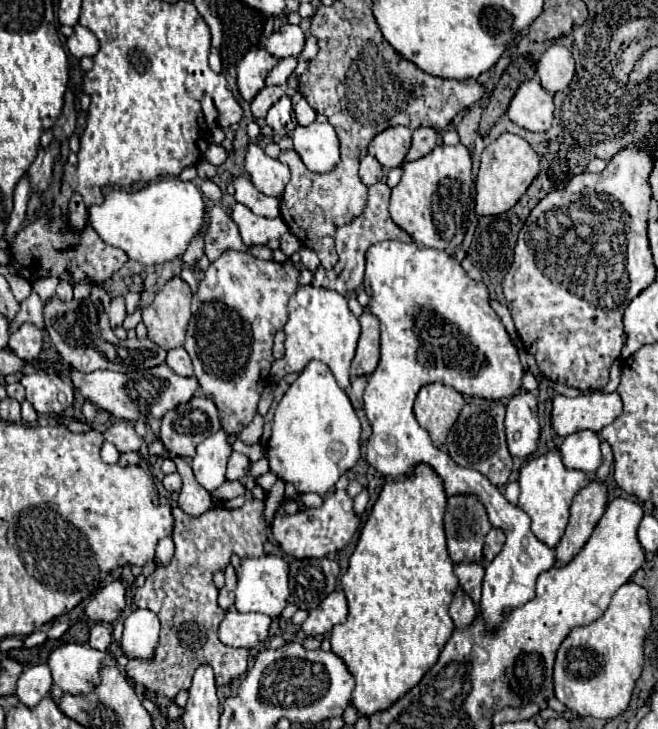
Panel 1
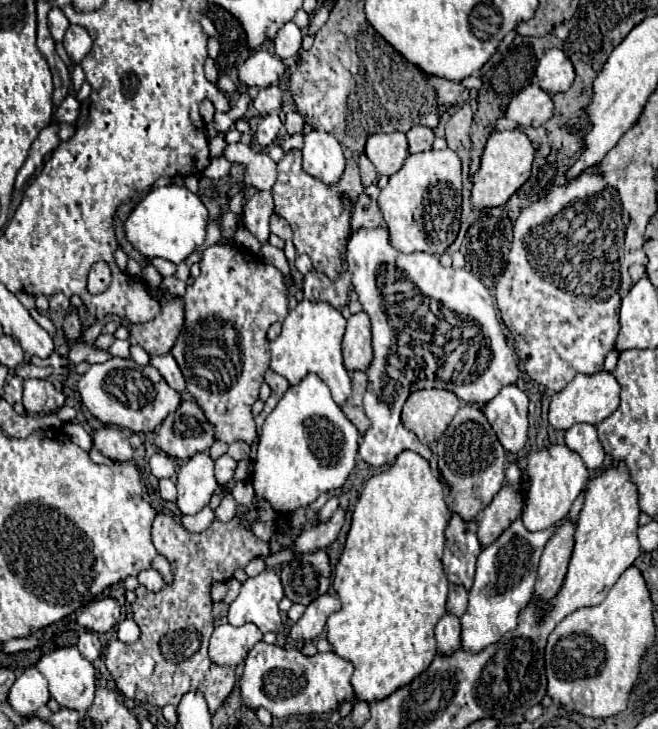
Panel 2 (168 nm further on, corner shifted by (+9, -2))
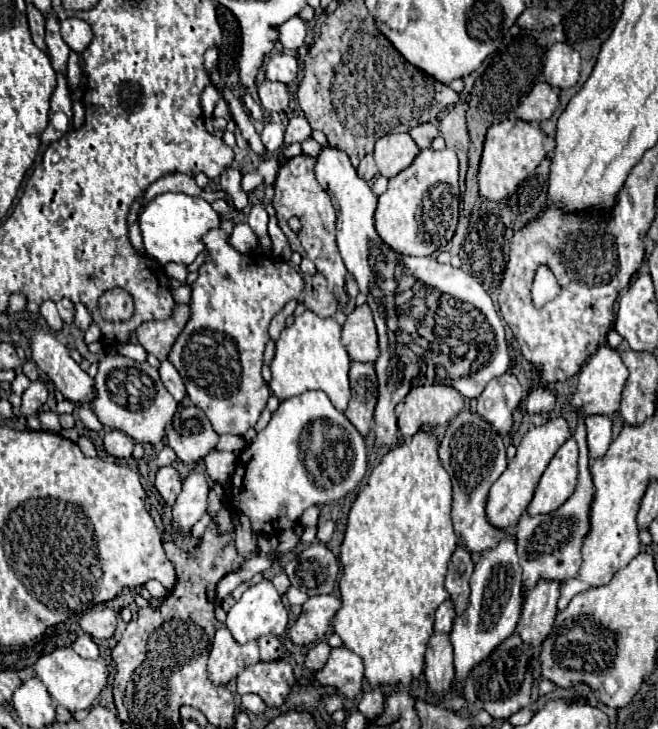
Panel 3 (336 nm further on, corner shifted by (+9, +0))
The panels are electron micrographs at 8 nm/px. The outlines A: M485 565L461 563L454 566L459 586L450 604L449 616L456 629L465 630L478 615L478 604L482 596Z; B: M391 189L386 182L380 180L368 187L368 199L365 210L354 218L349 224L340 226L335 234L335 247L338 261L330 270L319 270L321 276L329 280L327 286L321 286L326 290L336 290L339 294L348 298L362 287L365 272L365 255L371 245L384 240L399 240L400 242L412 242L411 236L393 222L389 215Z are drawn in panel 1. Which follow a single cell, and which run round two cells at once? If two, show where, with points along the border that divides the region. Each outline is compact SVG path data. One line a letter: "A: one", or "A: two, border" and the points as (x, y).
A: two, border (458, 589), (468, 596), (477, 605)
B: one

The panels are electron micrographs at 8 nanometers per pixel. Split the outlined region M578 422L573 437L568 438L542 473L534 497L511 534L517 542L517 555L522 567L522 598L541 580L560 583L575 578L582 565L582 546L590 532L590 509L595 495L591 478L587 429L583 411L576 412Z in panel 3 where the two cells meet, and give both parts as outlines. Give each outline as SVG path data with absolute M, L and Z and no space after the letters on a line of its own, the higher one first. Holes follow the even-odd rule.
M583 411L576 413L578 422L573 438L579 449L579 475L574 493L554 512L537 516L530 516L527 511L523 512L515 527L511 528L511 534L517 542L517 555L522 567L523 599L526 599L529 590L536 587L541 580L551 580L562 585L567 579L575 578L582 565L582 546L586 535L590 532L590 509L595 486L590 473L592 459L587 445L584 413Z
M568 438L542 473L534 497L528 504L530 516L558 510L574 493L579 475L579 449L574 438Z

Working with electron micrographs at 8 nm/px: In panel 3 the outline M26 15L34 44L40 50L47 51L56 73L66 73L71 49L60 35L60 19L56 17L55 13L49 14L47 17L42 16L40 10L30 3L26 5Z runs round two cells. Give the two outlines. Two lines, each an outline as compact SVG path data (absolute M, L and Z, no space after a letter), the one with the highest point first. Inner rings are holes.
M30 3L26 5L26 15L32 41L34 41L34 44L36 44L40 50L47 51L44 40L45 16L42 16L40 10Z
M55 13L45 17L44 40L54 71L56 73L66 73L68 55L71 54L71 49L62 40L60 19L56 17Z

